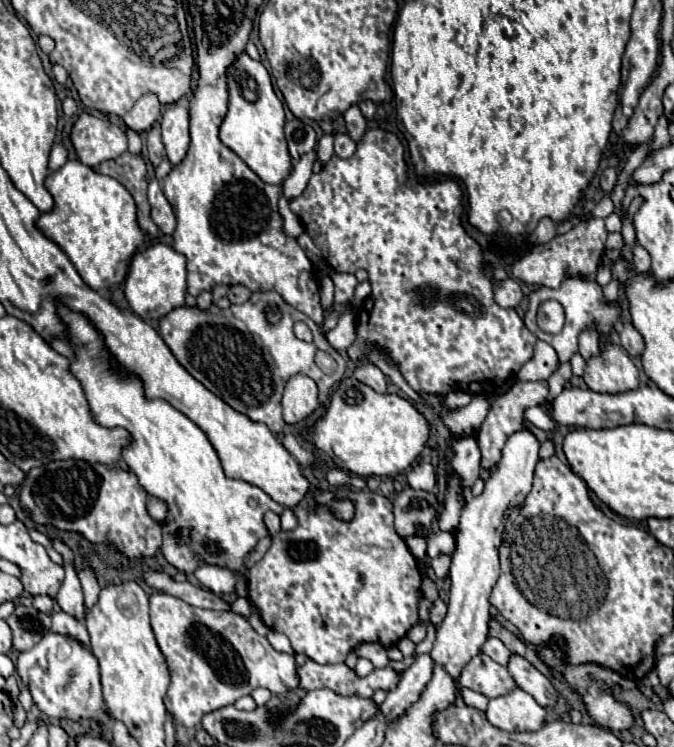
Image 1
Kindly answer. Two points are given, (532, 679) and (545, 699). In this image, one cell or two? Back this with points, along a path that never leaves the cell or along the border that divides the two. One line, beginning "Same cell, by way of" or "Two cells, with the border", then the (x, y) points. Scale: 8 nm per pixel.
Same cell, by way of (539, 689)

